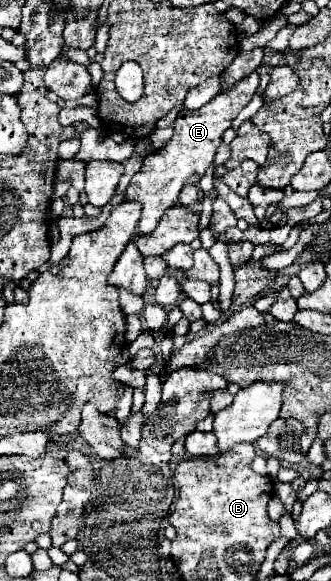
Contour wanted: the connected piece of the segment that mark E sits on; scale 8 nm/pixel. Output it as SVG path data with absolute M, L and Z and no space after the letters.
M250 73L242 81L238 81L234 87L218 93L212 101L208 101L204 107L196 111L184 109L176 123L174 123L174 137L168 141L166 147L158 149L156 155L148 155L142 169L132 177L130 187L126 189L128 201L138 201L144 205L142 219L138 223L138 233L150 233L156 229L158 221L166 213L166 209L174 207L178 203L178 195L186 183L198 183L200 177L206 173L206 169L212 165L216 149L222 143L222 135L226 129L232 127L232 121L242 111L244 105L250 103L258 89L258 73Z

